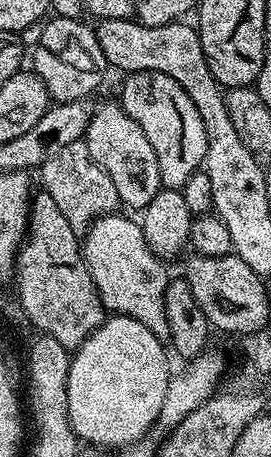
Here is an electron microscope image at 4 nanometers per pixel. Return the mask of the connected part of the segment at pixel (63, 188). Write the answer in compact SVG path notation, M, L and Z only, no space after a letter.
M83 140L66 144L66 148L62 148L55 156L50 156L50 160L40 166L38 177L42 190L50 194L55 204L58 204L59 211L66 216L67 223L77 232L87 231L103 214L113 213L121 205L110 176L106 176L106 172L94 164Z

